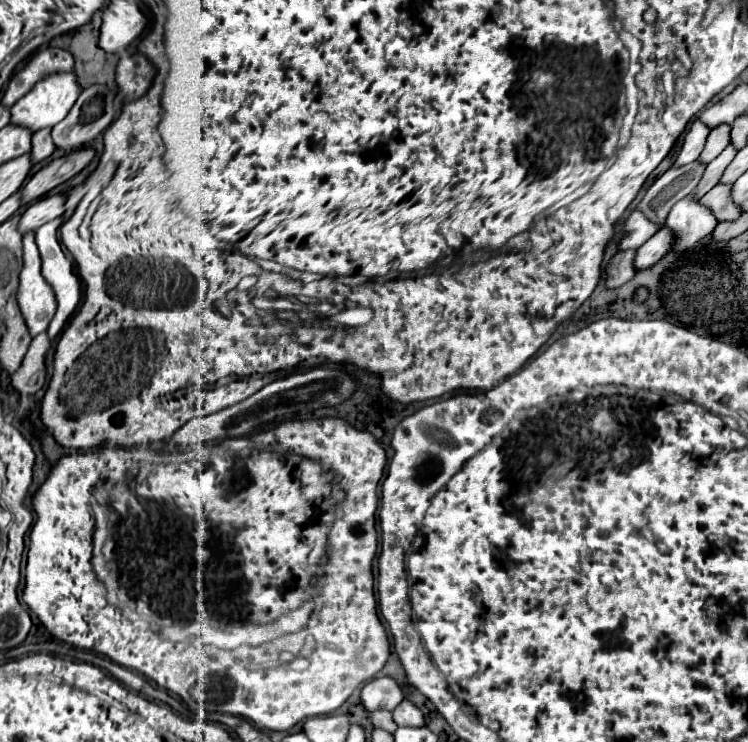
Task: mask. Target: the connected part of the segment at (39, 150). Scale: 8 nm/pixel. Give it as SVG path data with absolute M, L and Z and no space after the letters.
M51 128L39 130L39 134L33 134L33 140L31 140L31 160L33 160L33 164L49 158L53 150L55 150L55 144L51 140Z

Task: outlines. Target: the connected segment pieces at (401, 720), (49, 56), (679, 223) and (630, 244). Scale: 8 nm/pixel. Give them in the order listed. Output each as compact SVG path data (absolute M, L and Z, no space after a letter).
M403 700L395 710L393 710L393 720L399 726L423 726L423 712L411 702Z
M45 46L45 48L37 50L29 58L29 62L11 78L1 102L11 108L43 76L55 74L55 72L69 72L69 70L73 70L73 56L67 50Z
M689 194L687 198L681 198L669 212L665 222L677 236L675 250L685 250L689 246L695 246L703 236L711 234L717 226L715 216L707 206L703 206L695 194Z
M633 210L631 216L625 222L625 236L619 244L621 250L627 248L639 248L643 242L647 242L647 238L651 238L651 234L657 234L663 226L655 226L655 222L647 222L647 218L643 218L641 210Z

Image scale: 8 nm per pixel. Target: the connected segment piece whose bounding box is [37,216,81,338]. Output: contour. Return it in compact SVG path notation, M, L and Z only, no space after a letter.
M55 218L47 224L43 224L39 230L37 230L37 246L39 246L39 252L41 252L41 260L43 260L43 276L45 280L53 286L55 290L55 296L57 296L57 312L55 312L55 318L51 320L49 328L47 328L47 334L51 334L51 338L59 336L65 322L71 318L71 314L75 314L75 310L79 308L81 304L81 282L73 270L73 264L69 260L69 256L65 254L63 246L61 246L61 240L59 240L59 232L57 228L61 226L63 218Z

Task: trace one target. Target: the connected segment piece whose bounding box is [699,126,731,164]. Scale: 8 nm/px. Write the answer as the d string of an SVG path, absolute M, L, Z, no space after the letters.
M717 126L715 130L711 130L711 134L707 136L705 148L701 152L701 162L711 162L715 156L719 156L719 152L729 144L731 140L731 126Z

